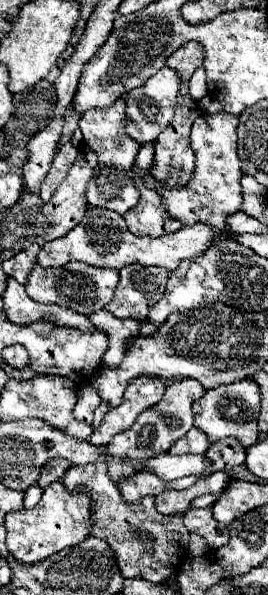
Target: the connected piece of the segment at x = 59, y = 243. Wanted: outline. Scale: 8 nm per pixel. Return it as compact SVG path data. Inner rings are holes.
M89 206L85 212L85 218L79 226L75 226L69 234L65 234L63 238L51 240L49 244L45 244L37 256L37 262L43 268L49 266L63 266L67 262L79 260L85 262L89 266L99 266L99 268L123 268L127 264L143 264L143 266L161 266L167 270L175 270L177 264L181 260L187 258L195 258L201 256L207 246L217 238L217 230L209 228L205 224L195 224L195 226L183 226L177 232L171 232L169 236L159 236L159 238L151 238L151 236L135 236L129 232L125 220L121 214L105 210L105 208L95 208Z

